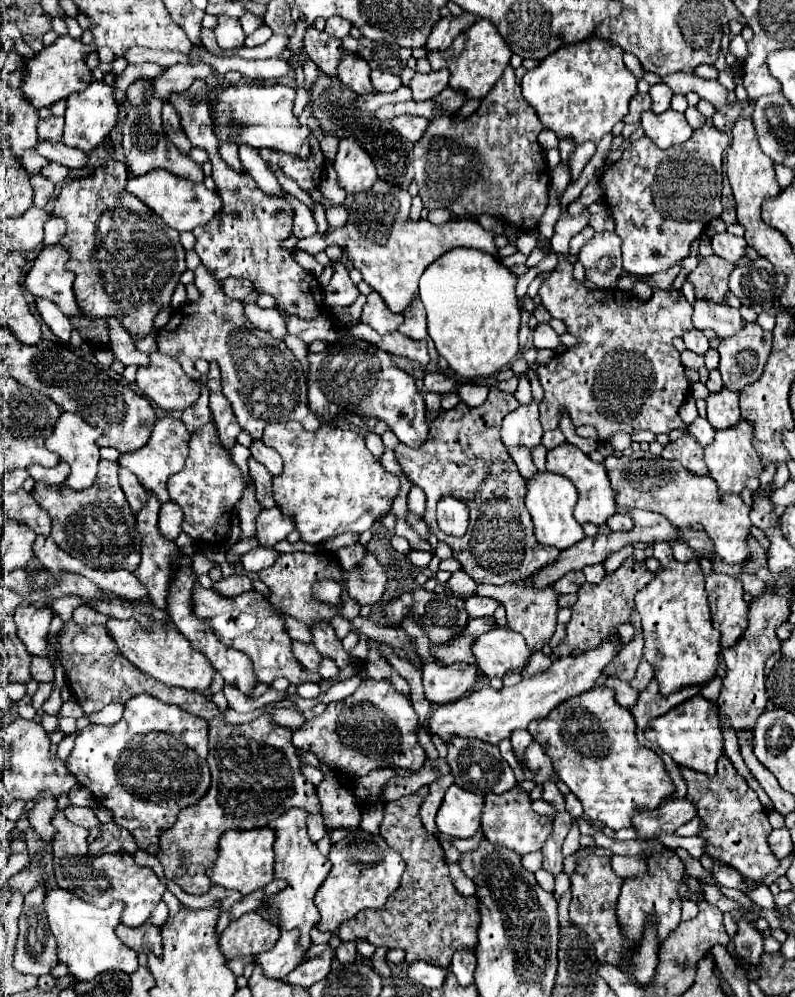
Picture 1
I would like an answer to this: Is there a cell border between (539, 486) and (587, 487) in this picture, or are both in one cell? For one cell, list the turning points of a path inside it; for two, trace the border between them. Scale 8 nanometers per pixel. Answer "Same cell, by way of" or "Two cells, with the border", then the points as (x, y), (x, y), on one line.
Two cells, with the border (547, 470), (550, 473), (567, 477), (574, 484), (574, 487), (577, 489), (577, 503), (573, 514), (575, 520), (581, 524)

